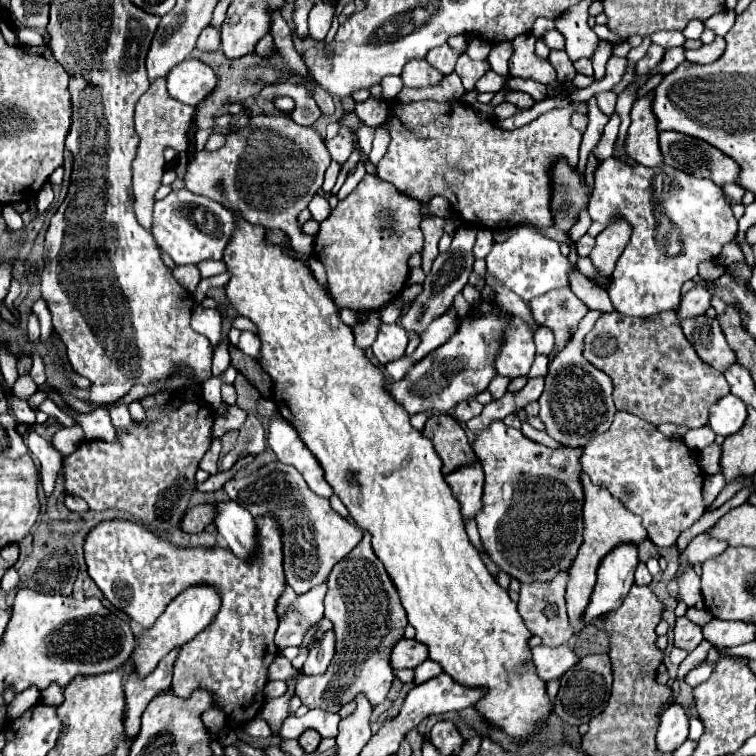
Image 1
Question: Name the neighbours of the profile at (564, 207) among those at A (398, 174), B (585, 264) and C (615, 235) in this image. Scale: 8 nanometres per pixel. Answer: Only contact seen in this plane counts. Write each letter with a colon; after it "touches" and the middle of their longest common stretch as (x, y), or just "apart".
A: touches (550, 184)
B: apart
C: apart

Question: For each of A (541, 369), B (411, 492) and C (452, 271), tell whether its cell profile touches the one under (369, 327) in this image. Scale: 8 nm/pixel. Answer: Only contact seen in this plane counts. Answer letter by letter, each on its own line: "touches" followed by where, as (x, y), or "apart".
A: apart
B: touches (356, 340)
C: apart

